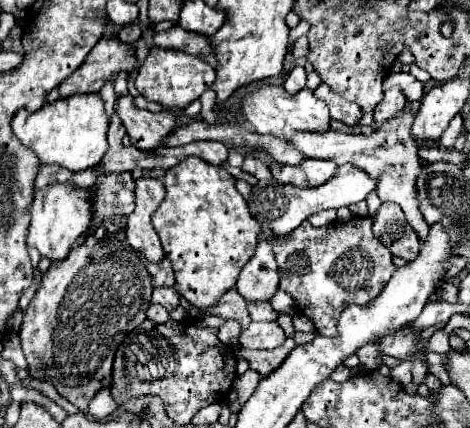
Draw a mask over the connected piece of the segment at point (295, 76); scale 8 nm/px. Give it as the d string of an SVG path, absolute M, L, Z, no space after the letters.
M295 67L293 71L291 71L291 75L287 77L287 81L285 81L285 89L293 95L293 93L299 93L303 87L305 87L305 77L307 77L307 73L305 73L305 69L303 67Z

